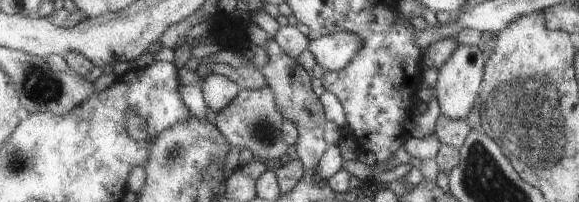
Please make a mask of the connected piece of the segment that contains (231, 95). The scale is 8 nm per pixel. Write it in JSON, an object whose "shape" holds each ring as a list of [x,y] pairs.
{"shape":[[[211,72],[203,79],[201,84],[206,105],[212,108],[214,112],[225,109],[227,105],[231,104],[240,89],[240,86],[234,80]]]}

